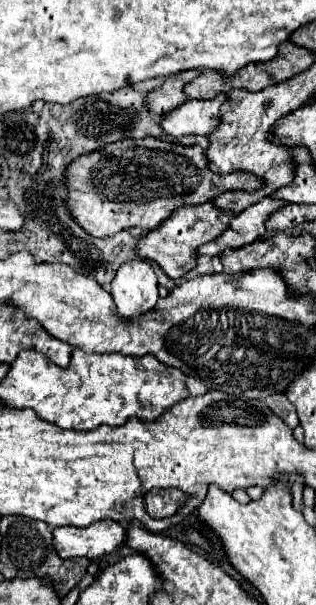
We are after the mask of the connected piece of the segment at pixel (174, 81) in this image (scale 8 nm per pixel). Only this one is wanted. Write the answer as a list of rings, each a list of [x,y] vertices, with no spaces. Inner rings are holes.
[[[186,70],[186,72],[178,72],[174,76],[166,76],[162,86],[158,86],[146,94],[146,108],[150,108],[150,114],[162,116],[162,114],[174,110],[176,106],[184,104],[186,94],[182,92],[182,88],[186,82],[190,82],[198,74],[200,74],[198,70]]]

